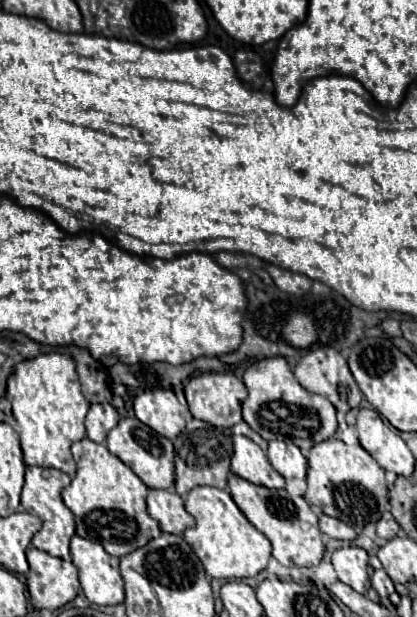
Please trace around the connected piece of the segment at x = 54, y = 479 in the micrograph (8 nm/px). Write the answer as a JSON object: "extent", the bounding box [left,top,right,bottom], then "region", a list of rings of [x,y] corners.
{"extent":[21,466,75,558],"region":[[[27,466],[25,470],[25,486],[21,492],[21,508],[29,514],[35,514],[41,518],[43,526],[33,536],[31,544],[51,556],[57,558],[69,558],[69,540],[75,534],[75,520],[71,510],[61,500],[61,490],[69,484],[69,476],[55,470],[55,468],[39,468],[39,466]]]}

